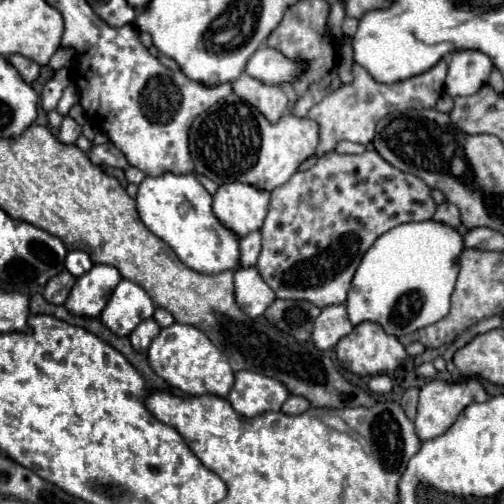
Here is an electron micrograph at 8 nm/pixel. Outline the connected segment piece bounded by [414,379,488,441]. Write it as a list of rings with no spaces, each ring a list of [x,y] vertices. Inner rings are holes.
[[[432,379],[428,381],[422,389],[420,389],[420,403],[418,403],[418,415],[414,419],[416,425],[416,433],[420,437],[420,441],[428,441],[432,437],[438,437],[442,433],[446,433],[446,429],[456,421],[456,417],[460,415],[460,411],[474,403],[474,401],[486,401],[488,393],[482,387],[482,383],[478,379],[466,379],[460,383],[446,383],[442,379]]]

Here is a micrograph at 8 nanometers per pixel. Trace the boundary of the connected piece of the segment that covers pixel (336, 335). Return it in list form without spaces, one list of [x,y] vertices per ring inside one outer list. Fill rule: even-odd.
[[[328,305],[322,309],[320,317],[316,319],[314,331],[312,331],[312,341],[318,349],[326,351],[332,349],[340,337],[348,335],[354,329],[354,325],[348,319],[346,307],[344,305]]]

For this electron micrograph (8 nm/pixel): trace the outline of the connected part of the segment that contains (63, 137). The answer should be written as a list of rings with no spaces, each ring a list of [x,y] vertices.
[[[62,125],[58,139],[60,139],[62,143],[74,143],[80,133],[82,133],[82,127],[80,127],[80,125]]]

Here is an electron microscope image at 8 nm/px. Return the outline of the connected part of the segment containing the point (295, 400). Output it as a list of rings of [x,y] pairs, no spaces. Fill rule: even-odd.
[[[290,395],[286,399],[286,403],[282,405],[282,413],[288,413],[288,415],[300,415],[304,411],[310,409],[310,403],[306,397],[300,397],[300,395]]]

